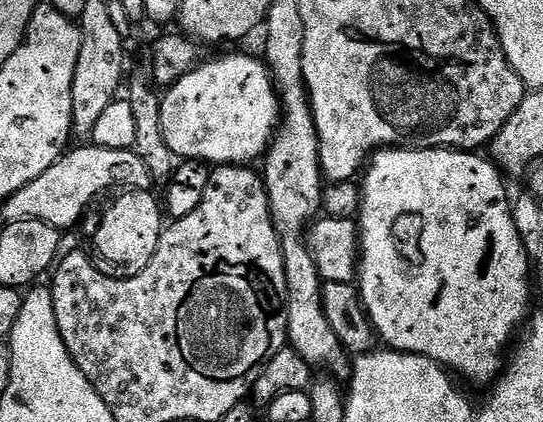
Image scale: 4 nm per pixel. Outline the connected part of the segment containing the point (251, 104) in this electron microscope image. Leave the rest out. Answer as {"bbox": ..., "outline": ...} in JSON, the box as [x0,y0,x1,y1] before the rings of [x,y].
{"bbox":[160,54,280,164],"outline":[[[230,54],[227,58],[214,58],[211,62],[203,61],[201,64],[188,71],[183,78],[175,82],[162,94],[162,107],[160,108],[160,128],[164,130],[164,140],[168,140],[168,148],[179,159],[205,162],[207,164],[254,164],[254,161],[265,155],[270,139],[276,133],[280,121],[280,103],[274,89],[274,80],[270,77],[269,69],[261,57],[253,58],[250,54]]]}

